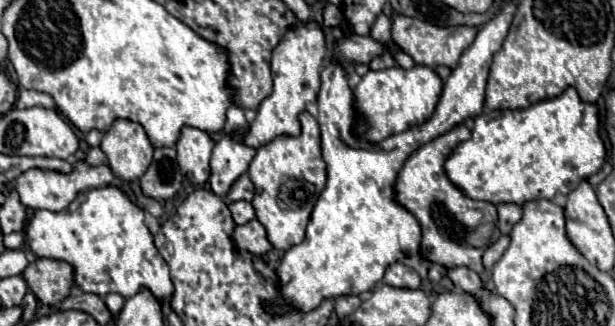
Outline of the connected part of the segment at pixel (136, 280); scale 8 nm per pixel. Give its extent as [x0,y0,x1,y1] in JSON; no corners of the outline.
[26,186,172,302]

